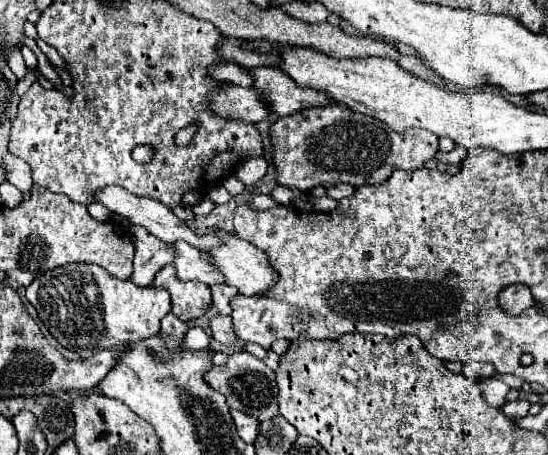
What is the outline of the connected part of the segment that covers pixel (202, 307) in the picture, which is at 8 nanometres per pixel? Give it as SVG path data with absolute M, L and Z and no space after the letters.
M173 264L161 268L153 280L155 288L165 288L171 294L171 312L183 322L205 316L211 308L211 290L201 282L181 282L175 276Z

